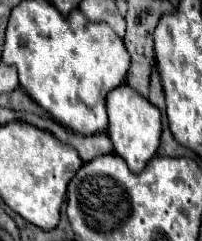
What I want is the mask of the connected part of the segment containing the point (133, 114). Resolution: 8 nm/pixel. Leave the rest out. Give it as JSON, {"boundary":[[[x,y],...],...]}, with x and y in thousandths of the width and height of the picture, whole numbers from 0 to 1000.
{"boundary":[[[594,353],[564,378],[545,378],[525,402],[525,444],[545,494],[535,568],[564,593],[564,635],[594,643],[663,718],[693,718],[723,693],[723,676],[772,643],[792,602],[802,510],[782,444],[762,444],[723,402],[703,402],[634,353]]]}

